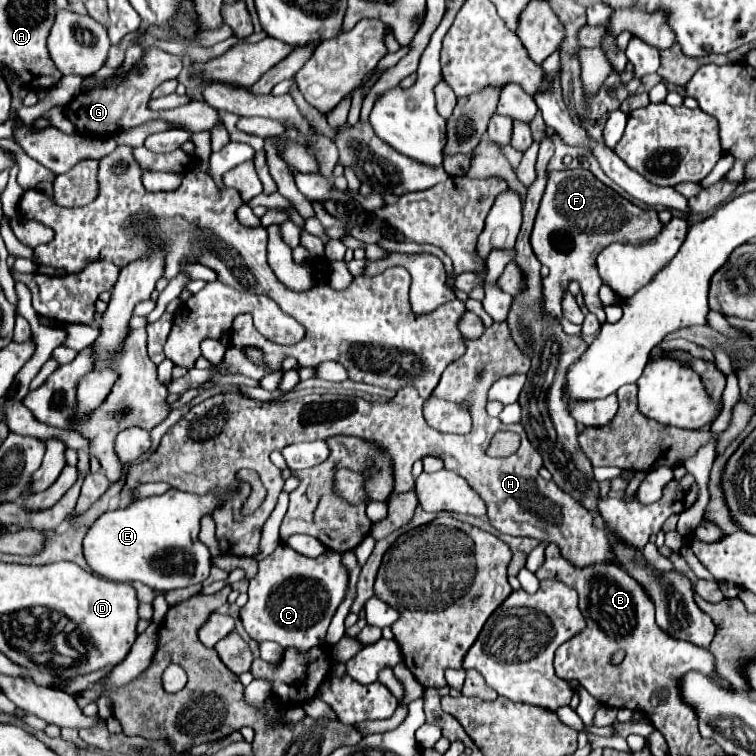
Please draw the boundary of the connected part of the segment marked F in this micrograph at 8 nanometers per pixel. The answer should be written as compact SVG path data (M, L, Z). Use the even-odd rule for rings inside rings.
M585 169L551 171L533 227L533 251L537 259L551 269L549 275L543 279L539 303L543 313L559 319L561 293L563 289L567 289L569 281L577 279L589 313L593 313L599 319L599 323L603 323L605 313L599 301L601 281L595 269L595 257L601 253L603 247L615 241L643 243L645 239L653 239L661 231L661 227L663 225L659 223L657 211L653 207L641 209L633 205L631 201L623 199L613 189L597 181L591 171Z

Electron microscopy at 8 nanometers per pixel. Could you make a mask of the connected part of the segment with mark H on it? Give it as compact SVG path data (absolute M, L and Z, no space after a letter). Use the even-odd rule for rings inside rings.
M507 321L503 323L493 323L491 327L487 327L483 331L483 335L479 339L469 339L463 335L463 341L467 341L467 351L465 357L459 359L459 363L465 363L465 391L467 399L471 399L471 417L473 417L473 429L469 435L451 435L451 433L441 433L431 429L425 419L423 419L423 399L417 395L417 389L407 385L403 389L399 389L399 397L391 399L389 403L371 403L365 401L361 397L355 395L331 395L331 393L311 393L311 395L303 395L297 399L289 399L289 401L277 401L277 403L261 403L255 399L249 399L241 393L219 393L211 399L205 399L203 403L195 405L183 419L179 419L161 439L159 447L149 455L149 459L135 463L129 467L127 471L127 485L133 489L137 483L149 483L149 481L165 481L175 489L181 491L191 491L191 493L209 493L215 489L223 489L225 485L229 487L231 481L235 479L239 469L253 469L257 471L263 487L267 489L267 497L265 501L259 505L257 511L253 511L251 515L243 515L241 507L245 501L235 501L235 517L227 517L227 509L223 507L221 511L215 513L215 525L217 525L217 539L219 545L231 541L231 555L245 555L251 557L257 553L259 549L259 539L261 539L261 529L263 523L267 521L267 517L271 515L273 507L277 505L277 495L283 489L283 477L281 471L269 461L271 451L275 449L283 449L291 443L301 443L301 441L315 441L315 439L327 439L329 435L355 435L355 437L363 437L367 441L377 443L383 451L393 455L393 467L395 467L395 491L393 493L403 493L411 489L413 483L413 475L411 475L411 467L417 459L423 459L425 455L437 455L445 461L445 469L453 469L457 471L461 477L465 477L471 487L481 495L481 499L487 505L487 513L489 513L489 521L491 525L495 525L497 531L505 533L505 535L513 535L513 537L533 537L545 543L557 543L563 557L569 559L573 565L585 567L591 565L595 561L613 561L611 555L611 545L609 545L609 537L605 531L597 531L593 527L593 517L587 513L587 509L583 505L579 505L579 501L575 501L569 493L561 491L553 481L547 481L539 475L539 467L541 467L541 457L537 453L535 447L529 447L529 439L525 435L525 429L521 423L515 425L505 425L501 423L497 417L489 417L485 411L487 405L487 389L491 389L491 385L505 375L513 375L513 373L527 373L531 367L531 361L527 361L527 357L523 357L523 353L519 353L519 347L515 345L515 341L511 341L511 331L507 327ZM477 373L481 373L483 377L475 377ZM497 431L513 431L521 437L521 447L509 455L509 457L487 457L485 449L489 447L491 437ZM167 447L175 447L171 451L171 455L175 455L175 461L171 459L171 463L175 465L167 465Z

